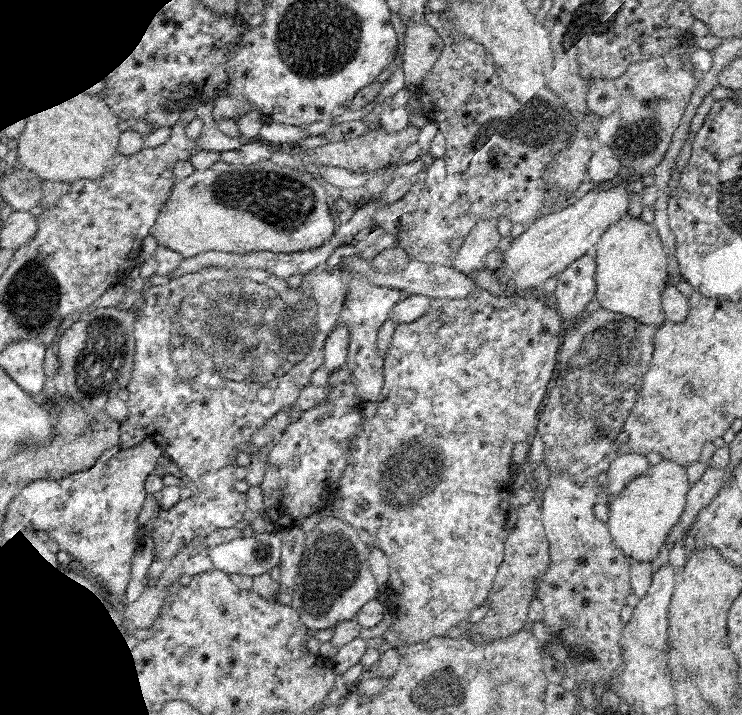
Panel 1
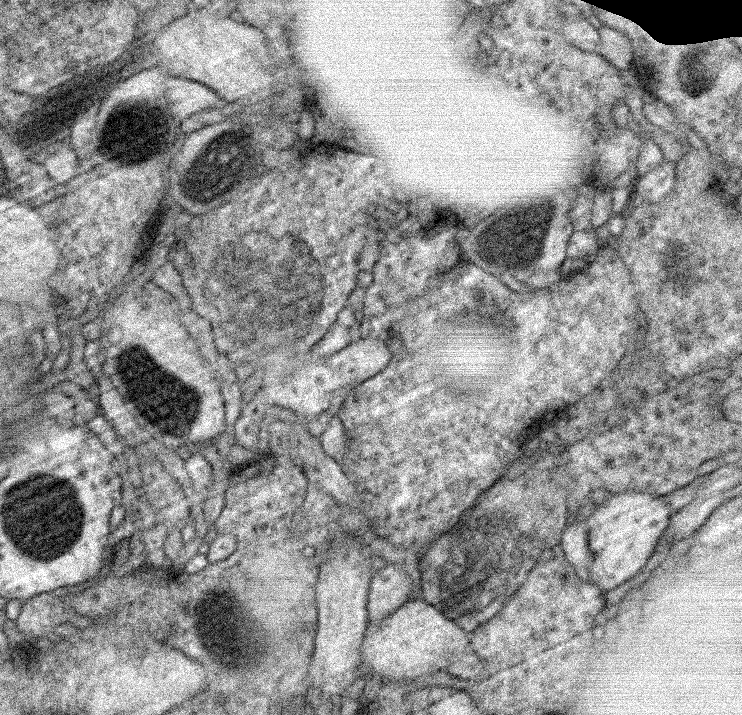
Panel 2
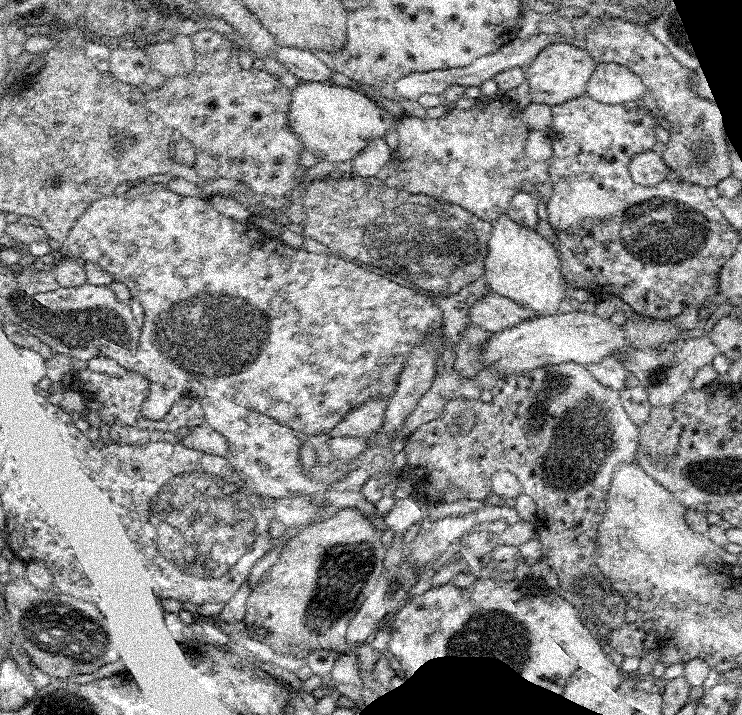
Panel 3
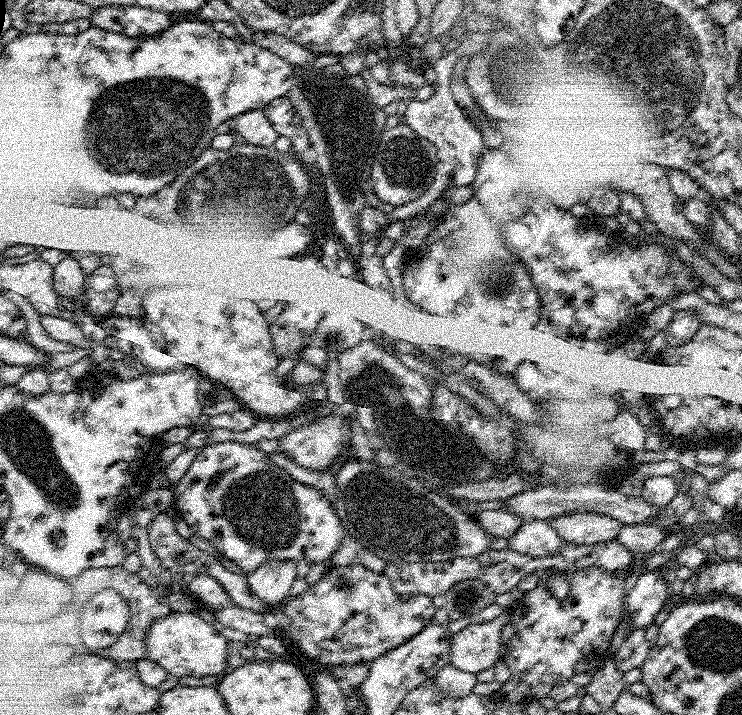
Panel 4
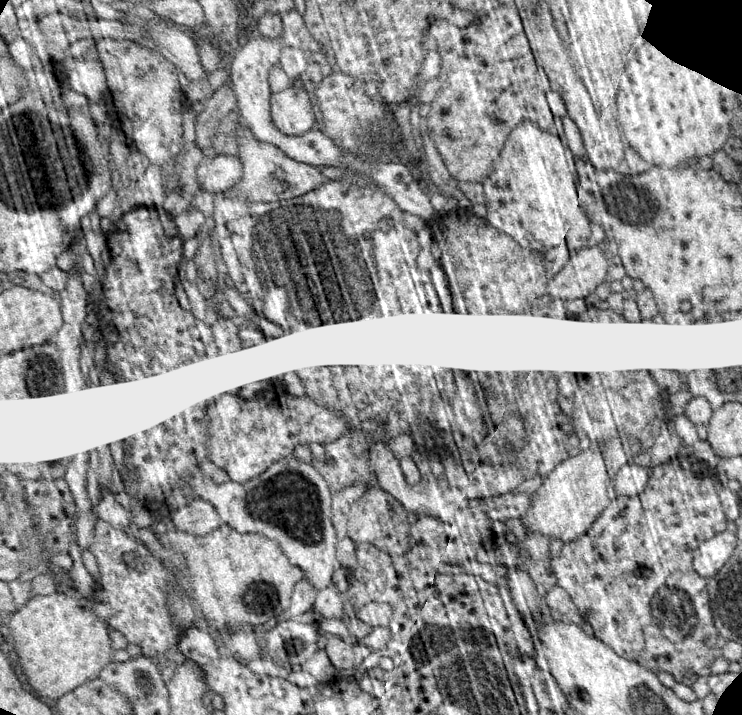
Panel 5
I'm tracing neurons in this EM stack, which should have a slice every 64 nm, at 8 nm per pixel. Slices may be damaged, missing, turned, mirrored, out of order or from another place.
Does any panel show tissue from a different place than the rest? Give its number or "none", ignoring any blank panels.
4

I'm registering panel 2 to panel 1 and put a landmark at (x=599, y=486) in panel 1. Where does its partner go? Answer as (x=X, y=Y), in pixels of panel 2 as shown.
(x=578, y=508)

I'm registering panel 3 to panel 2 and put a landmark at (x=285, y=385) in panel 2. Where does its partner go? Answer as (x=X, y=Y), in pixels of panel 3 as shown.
(x=279, y=474)

